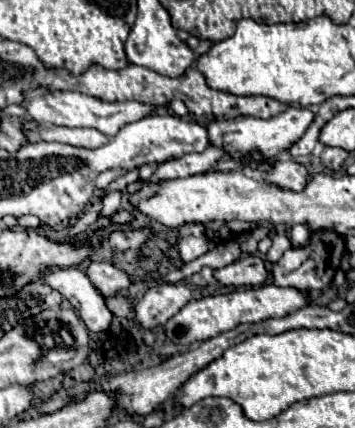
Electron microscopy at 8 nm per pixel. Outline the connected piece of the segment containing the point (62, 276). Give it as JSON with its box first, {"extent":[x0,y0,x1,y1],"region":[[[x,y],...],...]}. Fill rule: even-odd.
{"extent":[41,268,113,332],"region":[[[57,268],[45,270],[41,280],[71,302],[91,332],[103,332],[109,328],[113,314],[105,304],[105,296],[91,284],[87,274],[77,268]]]}

